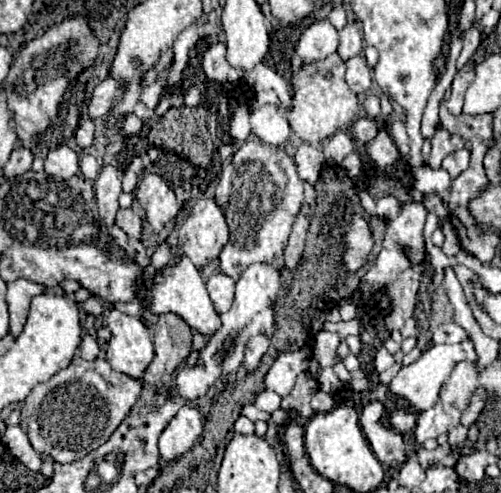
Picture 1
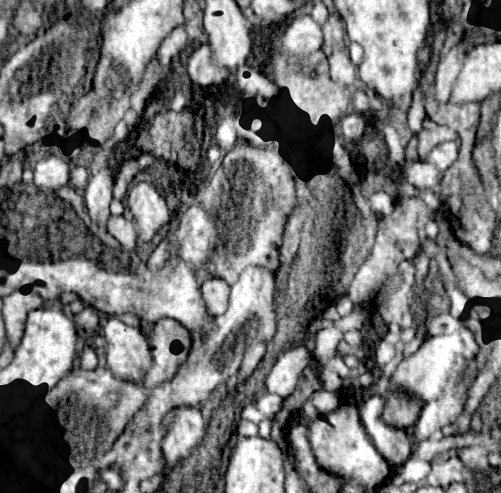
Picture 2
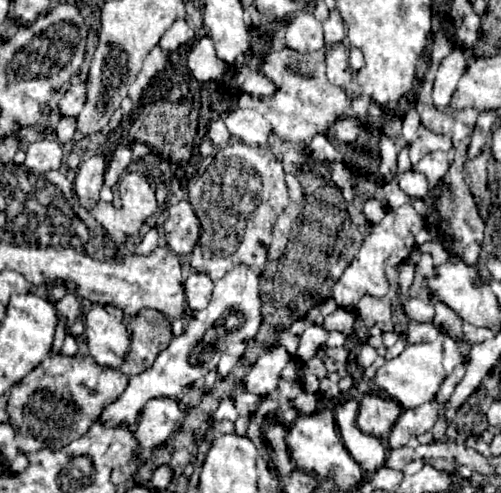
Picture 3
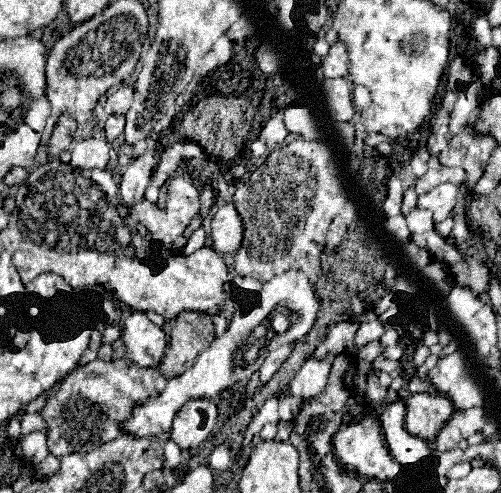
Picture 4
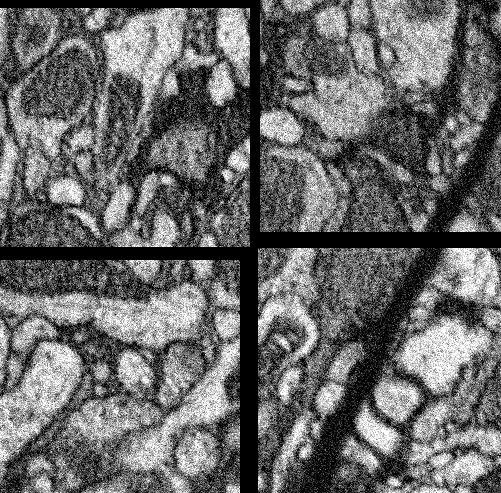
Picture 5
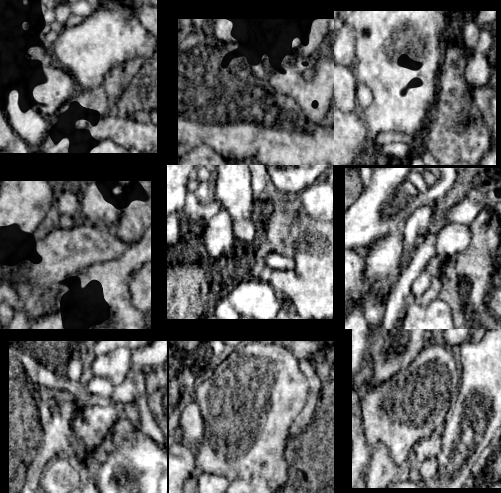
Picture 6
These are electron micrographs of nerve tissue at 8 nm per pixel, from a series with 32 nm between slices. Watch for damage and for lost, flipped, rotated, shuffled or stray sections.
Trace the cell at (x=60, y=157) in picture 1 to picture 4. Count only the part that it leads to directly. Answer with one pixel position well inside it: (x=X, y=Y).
(x=90, y=155)

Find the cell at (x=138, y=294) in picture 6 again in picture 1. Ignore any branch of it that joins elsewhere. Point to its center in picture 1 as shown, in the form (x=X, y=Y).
(x=178, y=436)

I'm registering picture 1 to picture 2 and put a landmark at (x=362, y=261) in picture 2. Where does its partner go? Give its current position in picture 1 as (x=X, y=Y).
(x=368, y=265)

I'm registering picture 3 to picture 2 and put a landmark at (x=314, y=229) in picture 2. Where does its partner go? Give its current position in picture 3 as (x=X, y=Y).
(x=302, y=230)

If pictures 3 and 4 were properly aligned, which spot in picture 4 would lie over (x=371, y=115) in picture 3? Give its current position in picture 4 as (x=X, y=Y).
(x=378, y=150)

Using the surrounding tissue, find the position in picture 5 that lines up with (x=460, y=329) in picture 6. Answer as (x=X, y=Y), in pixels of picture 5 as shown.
(x=97, y=16)

